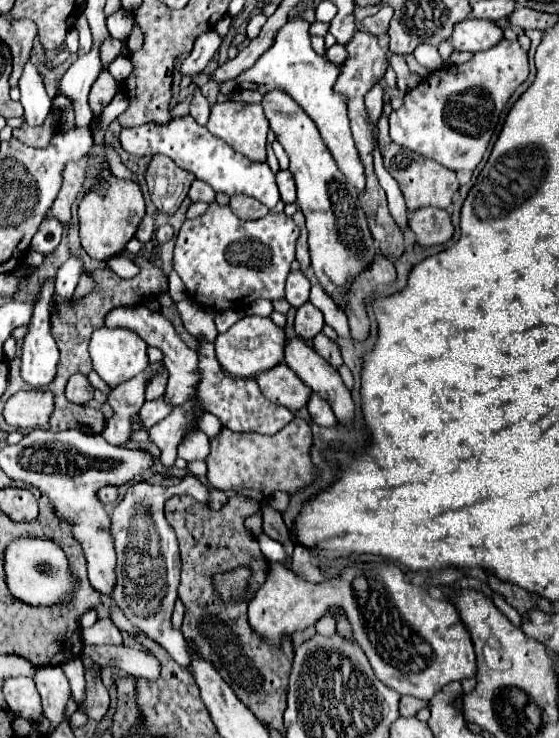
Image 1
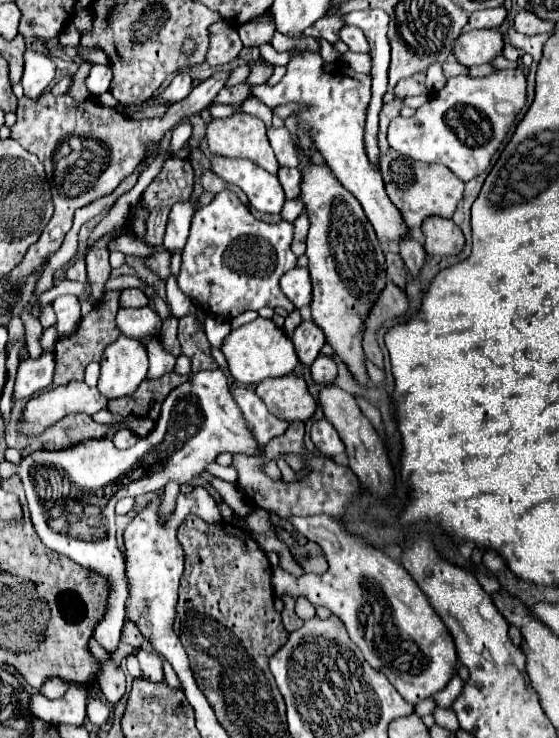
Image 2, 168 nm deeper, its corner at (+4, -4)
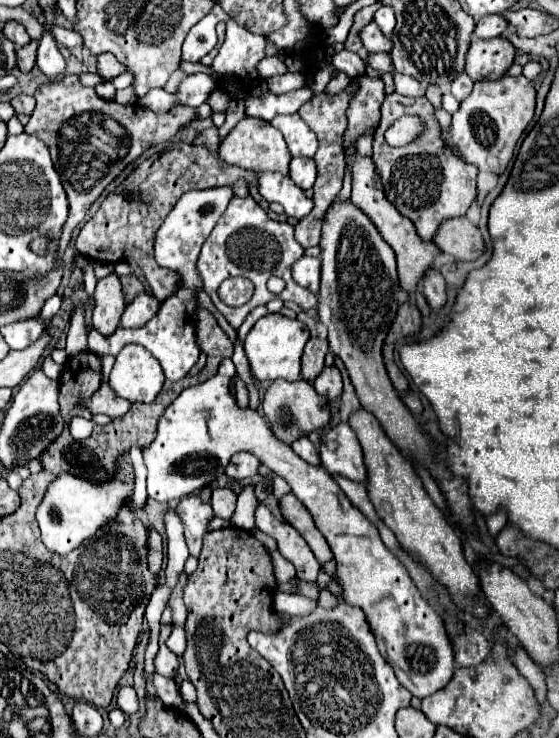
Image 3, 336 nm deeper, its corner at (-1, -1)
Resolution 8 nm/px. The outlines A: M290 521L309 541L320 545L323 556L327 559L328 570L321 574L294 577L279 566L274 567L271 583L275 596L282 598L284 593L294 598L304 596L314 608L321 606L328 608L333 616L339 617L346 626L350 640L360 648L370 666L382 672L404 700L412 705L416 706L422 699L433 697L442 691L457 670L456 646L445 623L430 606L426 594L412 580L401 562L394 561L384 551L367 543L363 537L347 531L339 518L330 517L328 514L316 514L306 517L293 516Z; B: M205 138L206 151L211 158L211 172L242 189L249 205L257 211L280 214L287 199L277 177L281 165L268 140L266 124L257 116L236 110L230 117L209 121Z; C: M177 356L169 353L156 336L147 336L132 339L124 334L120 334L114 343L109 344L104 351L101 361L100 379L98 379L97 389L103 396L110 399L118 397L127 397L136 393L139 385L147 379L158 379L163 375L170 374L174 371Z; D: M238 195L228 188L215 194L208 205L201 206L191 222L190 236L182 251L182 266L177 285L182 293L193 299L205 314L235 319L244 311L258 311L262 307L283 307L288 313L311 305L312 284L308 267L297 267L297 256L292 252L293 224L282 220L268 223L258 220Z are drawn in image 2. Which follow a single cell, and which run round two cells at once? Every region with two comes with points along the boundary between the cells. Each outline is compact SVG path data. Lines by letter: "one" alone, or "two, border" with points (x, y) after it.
A: one
B: two, border (210, 156), (219, 155), (229, 158), (249, 159), (266, 171), (276, 174)
C: two, border (139, 340), (148, 358), (147, 378)
D: two, border (296, 267), (290, 268), (279, 279), (278, 284), (281, 291), (297, 308)

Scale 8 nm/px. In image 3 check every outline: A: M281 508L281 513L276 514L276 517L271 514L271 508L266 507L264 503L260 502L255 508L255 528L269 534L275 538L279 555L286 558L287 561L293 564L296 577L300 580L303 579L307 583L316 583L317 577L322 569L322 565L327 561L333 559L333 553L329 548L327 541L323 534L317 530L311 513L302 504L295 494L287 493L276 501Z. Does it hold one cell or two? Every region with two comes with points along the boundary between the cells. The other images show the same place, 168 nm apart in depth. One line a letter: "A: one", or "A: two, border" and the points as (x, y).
A: two, border (278, 515), (297, 531), (321, 565)

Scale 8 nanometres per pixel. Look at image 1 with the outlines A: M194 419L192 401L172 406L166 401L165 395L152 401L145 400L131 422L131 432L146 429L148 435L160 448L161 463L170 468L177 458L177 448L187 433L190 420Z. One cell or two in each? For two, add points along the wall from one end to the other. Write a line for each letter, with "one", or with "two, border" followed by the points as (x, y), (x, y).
A: two, border (175, 406), (162, 420), (147, 430)

